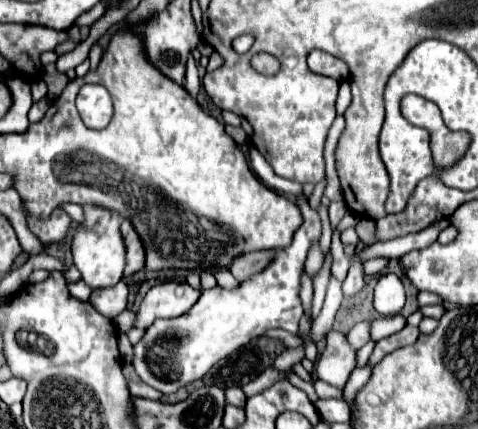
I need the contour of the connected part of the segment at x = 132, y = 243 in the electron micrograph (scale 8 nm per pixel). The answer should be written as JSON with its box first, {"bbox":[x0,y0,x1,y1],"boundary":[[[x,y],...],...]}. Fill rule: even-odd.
{"bbox":[121,220,145,276],"boundary":[[[123,220],[121,236],[123,236],[123,242],[125,242],[125,258],[127,258],[123,274],[131,276],[131,274],[135,274],[137,270],[143,268],[143,264],[145,264],[145,250],[141,246],[139,236],[133,232],[133,226],[131,226],[129,220]]]}

